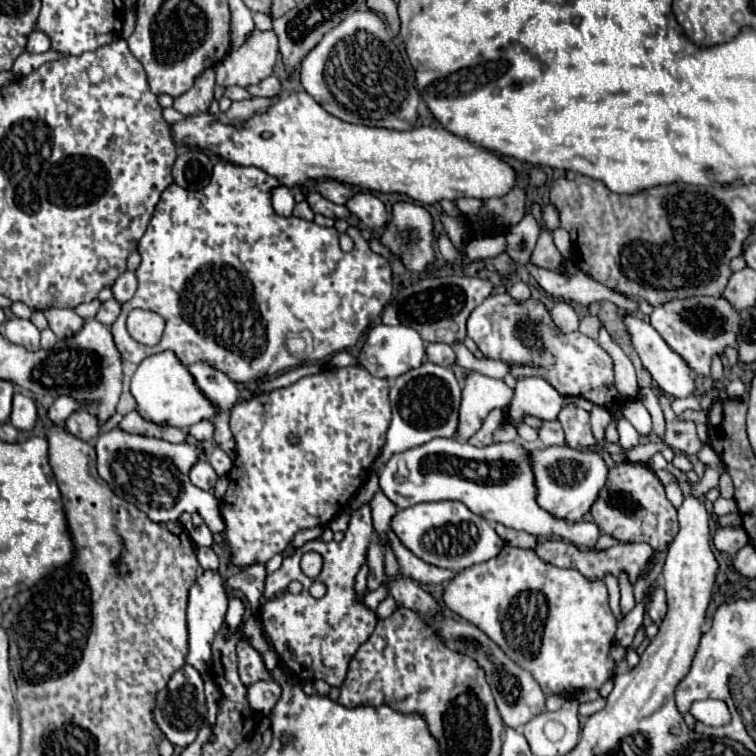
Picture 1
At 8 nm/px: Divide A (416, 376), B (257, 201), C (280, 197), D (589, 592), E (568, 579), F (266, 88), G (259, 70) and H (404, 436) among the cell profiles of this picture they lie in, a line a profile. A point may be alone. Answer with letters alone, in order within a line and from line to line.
A H
B
C
D E
F
G

